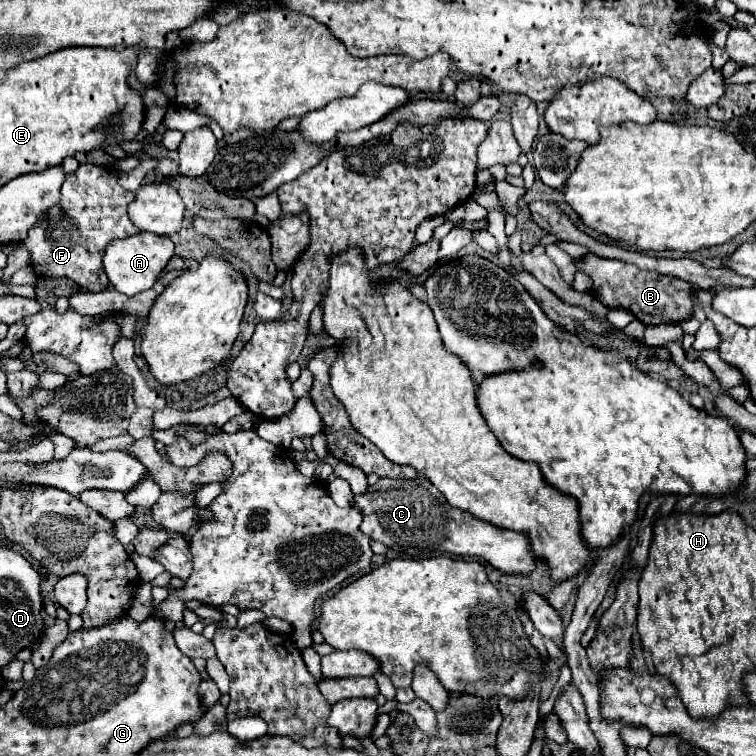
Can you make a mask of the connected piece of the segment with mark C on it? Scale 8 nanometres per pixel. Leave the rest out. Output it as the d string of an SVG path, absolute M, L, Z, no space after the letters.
M384 477L376 485L370 485L370 489L364 497L356 497L354 501L364 513L364 521L362 521L360 529L370 539L382 541L386 547L390 547L398 553L404 553L406 557L426 559L426 557L434 557L434 555L452 553L452 555L460 555L460 557L468 555L468 557L484 559L502 573L530 575L536 569L536 555L532 551L532 541L528 535L518 533L518 531L500 529L496 525L490 525L490 523L474 517L468 511L462 511L462 509L448 505L444 495L426 477L418 477L418 479L386 479Z

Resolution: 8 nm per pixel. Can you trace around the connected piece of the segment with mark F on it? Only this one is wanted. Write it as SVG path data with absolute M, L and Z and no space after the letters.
M84 163L76 173L66 175L60 203L30 229L28 239L24 241L36 275L68 277L88 291L102 291L108 285L108 277L102 267L104 247L112 239L124 239L138 233L128 217L128 205L134 197L134 193L124 191L118 185L116 171L108 167Z

